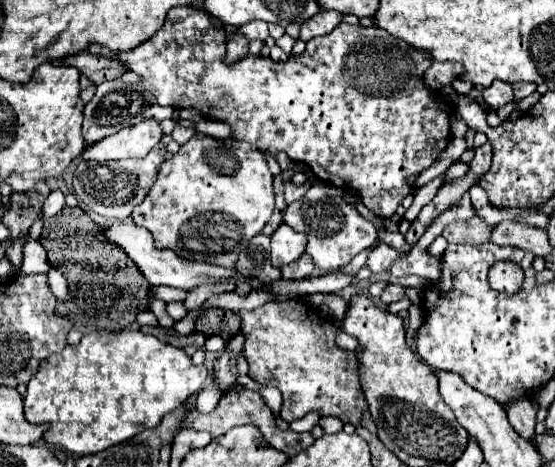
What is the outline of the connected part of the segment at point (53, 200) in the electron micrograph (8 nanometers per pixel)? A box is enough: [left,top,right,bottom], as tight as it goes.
[43,191,65,217]

